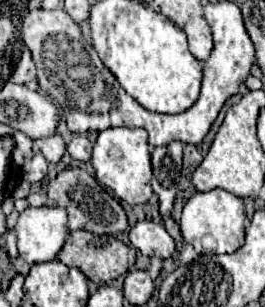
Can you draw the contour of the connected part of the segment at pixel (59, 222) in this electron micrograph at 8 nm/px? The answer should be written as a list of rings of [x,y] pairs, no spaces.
[[[28,207],[20,213],[16,223],[20,257],[30,265],[56,259],[62,249],[68,227],[66,209],[62,207]]]

